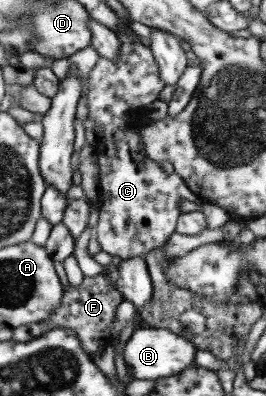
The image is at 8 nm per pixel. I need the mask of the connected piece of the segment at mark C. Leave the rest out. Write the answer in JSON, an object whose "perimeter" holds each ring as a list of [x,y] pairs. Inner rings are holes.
{"perimeter":[[[121,19],[121,27],[116,32],[118,43],[121,44],[118,59],[106,59],[100,55],[98,63],[86,75],[88,79],[88,111],[89,116],[104,130],[104,137],[99,145],[94,145],[99,165],[100,205],[99,220],[94,228],[93,240],[97,242],[98,250],[117,255],[122,260],[130,258],[145,258],[150,251],[164,246],[169,237],[175,233],[180,211],[180,201],[192,201],[202,205],[203,201],[174,171],[166,173],[164,166],[148,159],[144,153],[144,144],[139,136],[139,129],[148,122],[146,113],[149,105],[160,100],[160,91],[165,83],[153,56],[151,48],[140,43],[139,37],[132,36],[130,22]]]}

